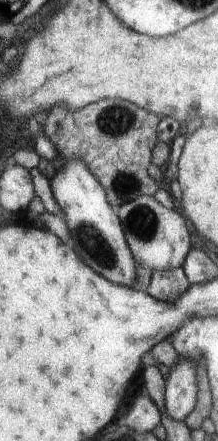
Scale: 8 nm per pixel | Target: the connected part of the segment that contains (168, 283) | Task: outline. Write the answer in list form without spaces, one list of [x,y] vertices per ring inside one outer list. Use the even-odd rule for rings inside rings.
[[[176,267],[172,270],[153,271],[150,284],[144,290],[158,300],[173,304],[190,285],[183,267]]]

